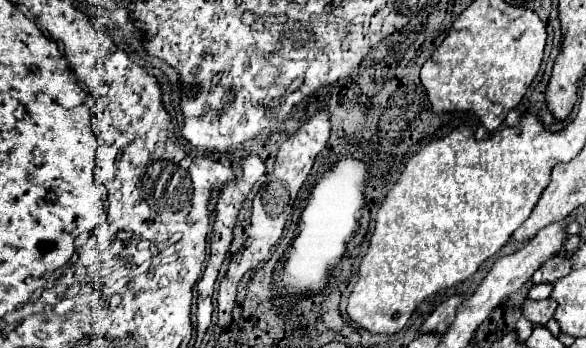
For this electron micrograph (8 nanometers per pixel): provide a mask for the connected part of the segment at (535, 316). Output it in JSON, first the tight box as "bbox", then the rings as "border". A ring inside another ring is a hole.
{"bbox":[522,297,558,325],"border":[[[552,297],[542,299],[542,301],[528,299],[528,301],[524,303],[524,307],[522,307],[522,313],[524,313],[524,317],[528,317],[534,325],[546,325],[546,323],[552,319],[556,307],[558,307],[558,305],[556,305],[556,301],[554,301]]]}

